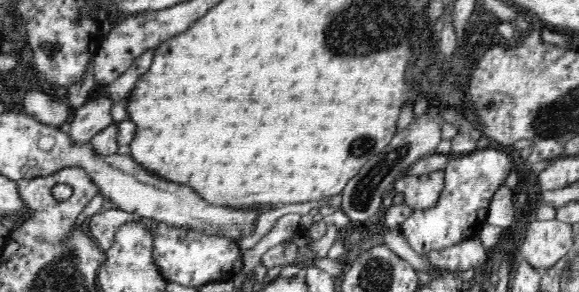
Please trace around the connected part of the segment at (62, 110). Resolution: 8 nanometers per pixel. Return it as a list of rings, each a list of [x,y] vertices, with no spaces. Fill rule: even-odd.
[[[29,90],[24,97],[25,113],[34,119],[52,127],[67,126],[72,111],[66,105],[58,103],[52,95],[39,90]]]

